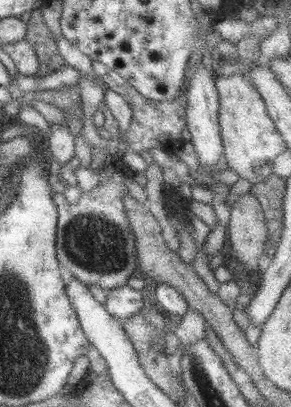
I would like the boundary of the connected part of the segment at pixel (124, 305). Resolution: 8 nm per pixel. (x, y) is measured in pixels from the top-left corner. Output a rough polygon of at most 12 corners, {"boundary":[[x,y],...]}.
{"boundary":[[126,284],[104,291],[103,307],[125,320],[143,307]]}

